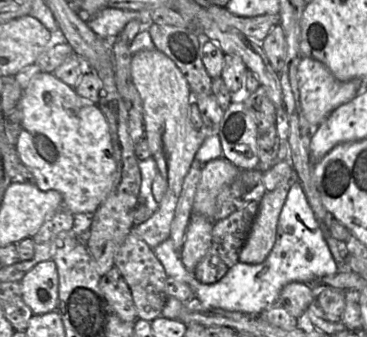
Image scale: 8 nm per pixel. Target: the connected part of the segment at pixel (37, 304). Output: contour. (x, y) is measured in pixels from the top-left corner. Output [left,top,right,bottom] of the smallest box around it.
[20,259,59,314]

